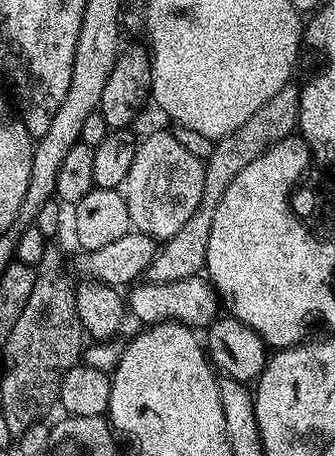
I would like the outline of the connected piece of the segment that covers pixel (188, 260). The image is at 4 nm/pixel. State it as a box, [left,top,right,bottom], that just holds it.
[145,82,300,283]

